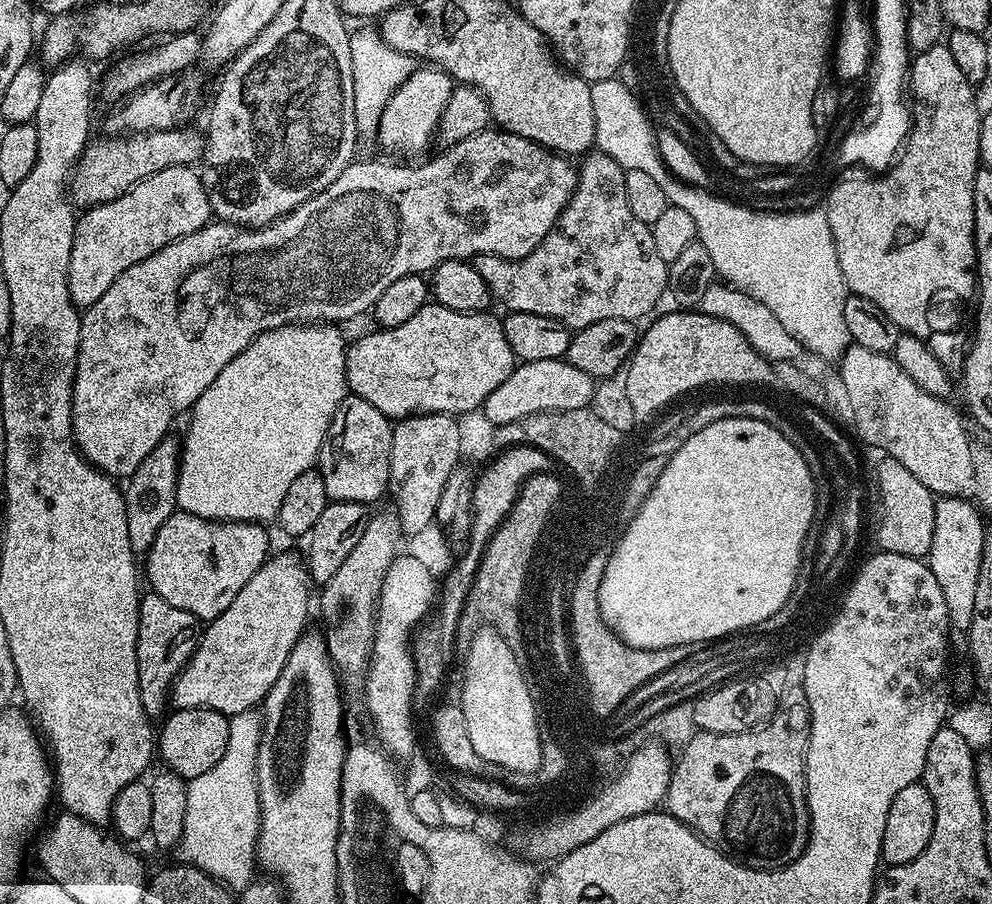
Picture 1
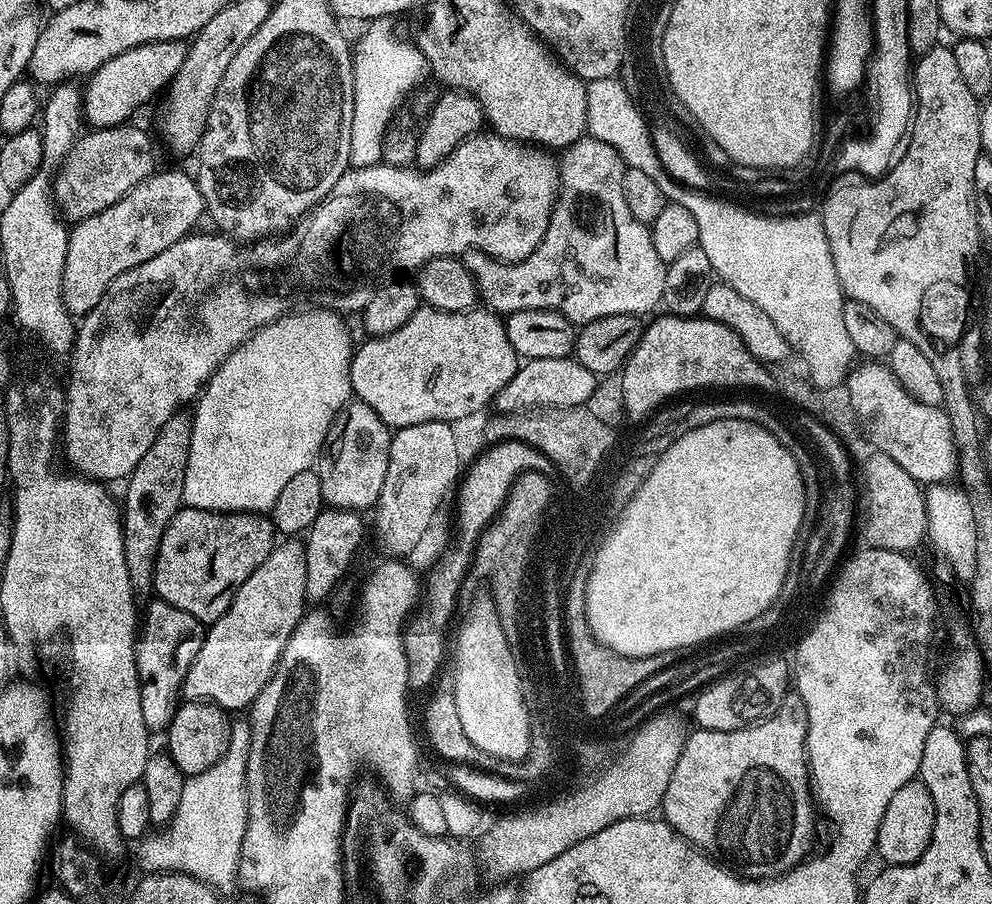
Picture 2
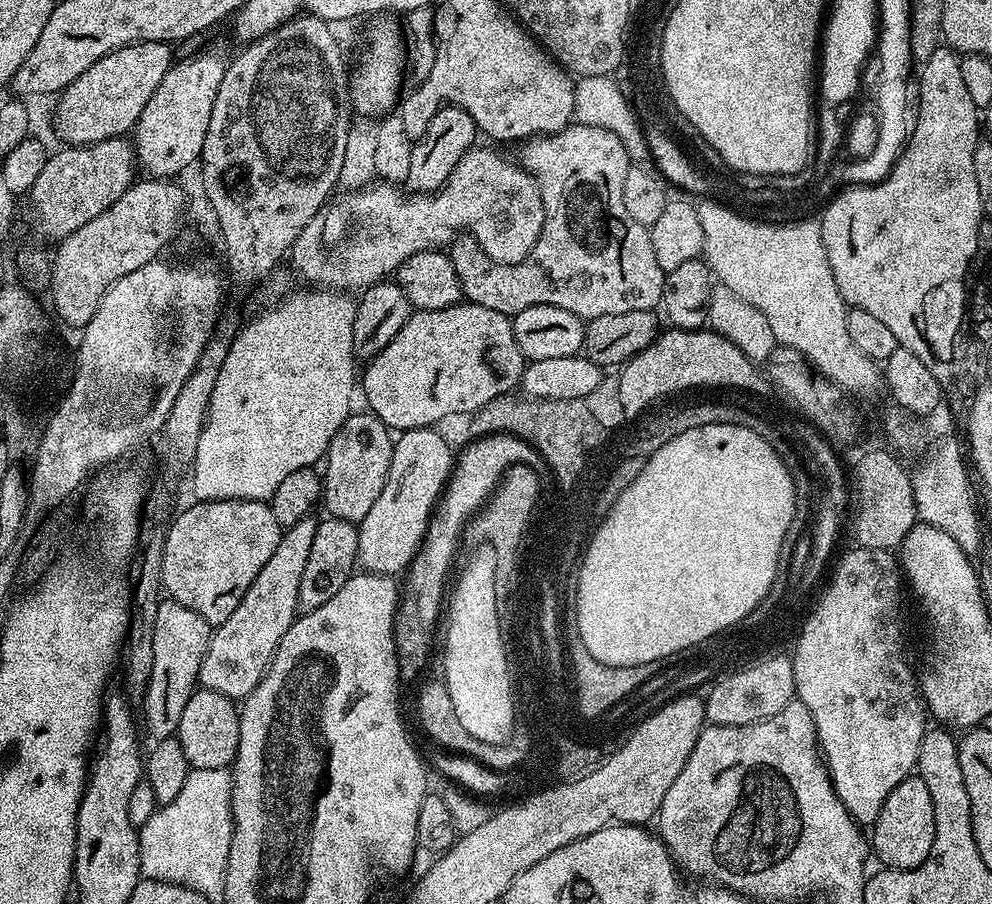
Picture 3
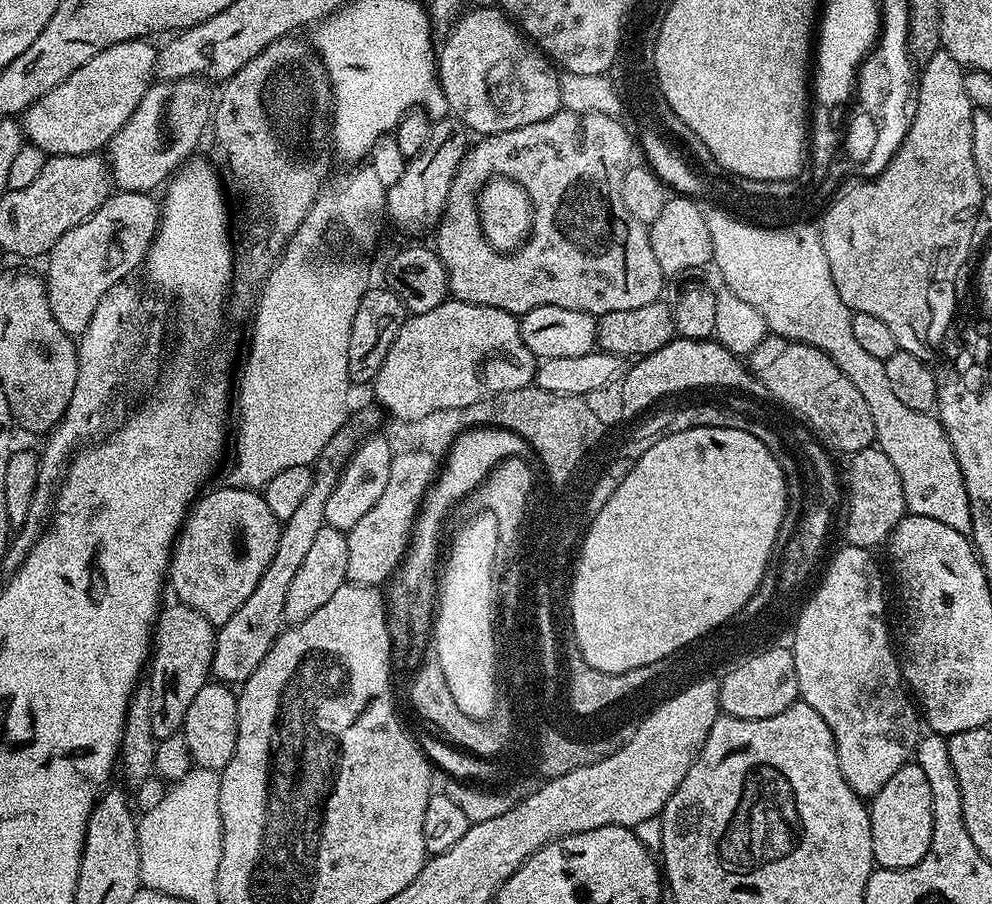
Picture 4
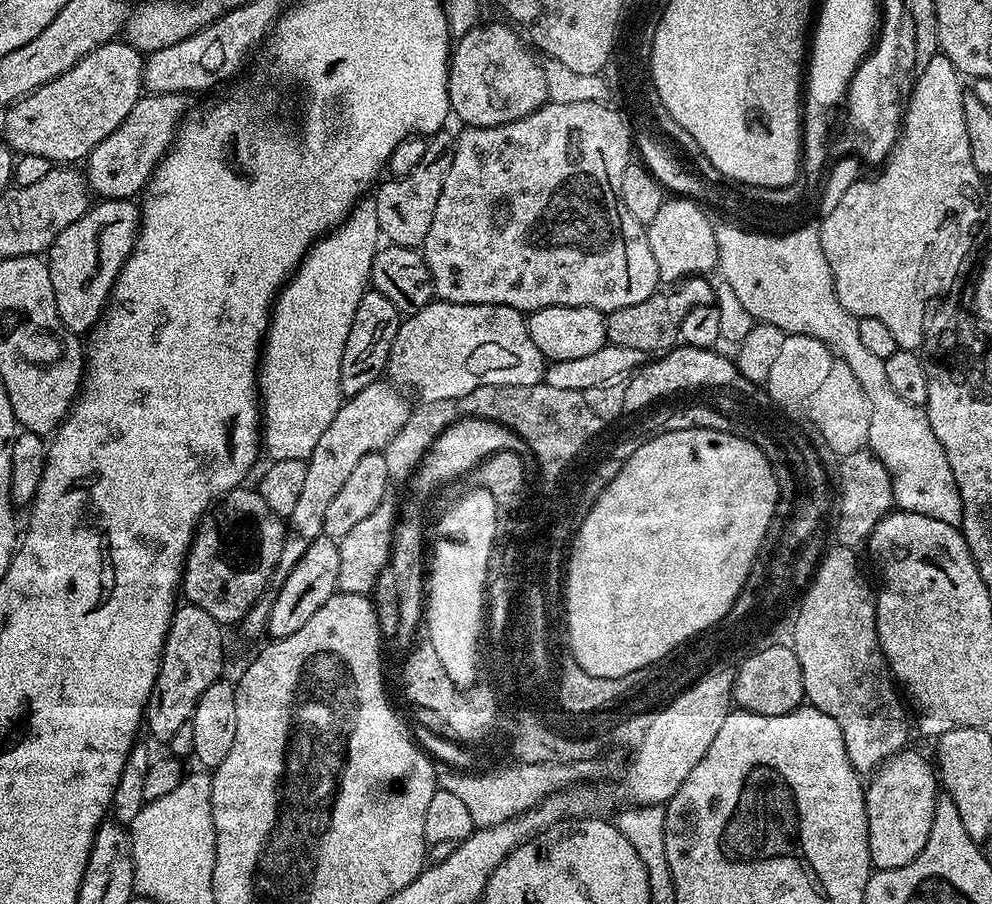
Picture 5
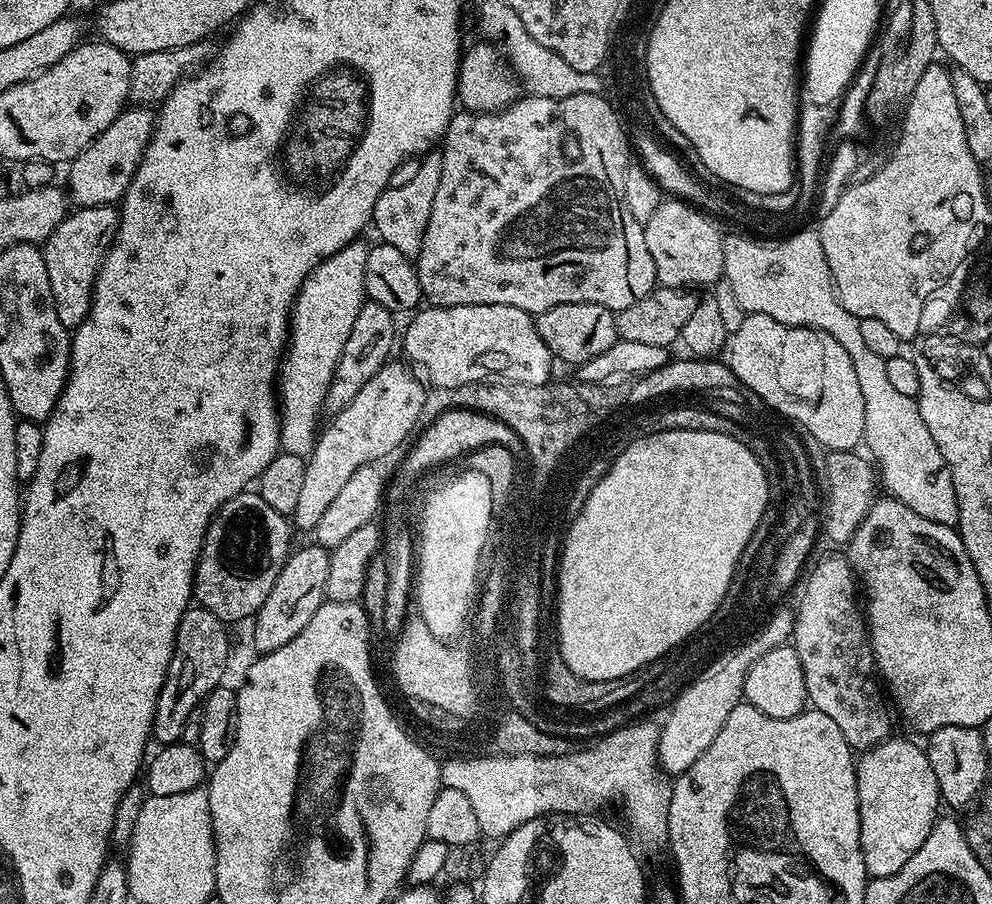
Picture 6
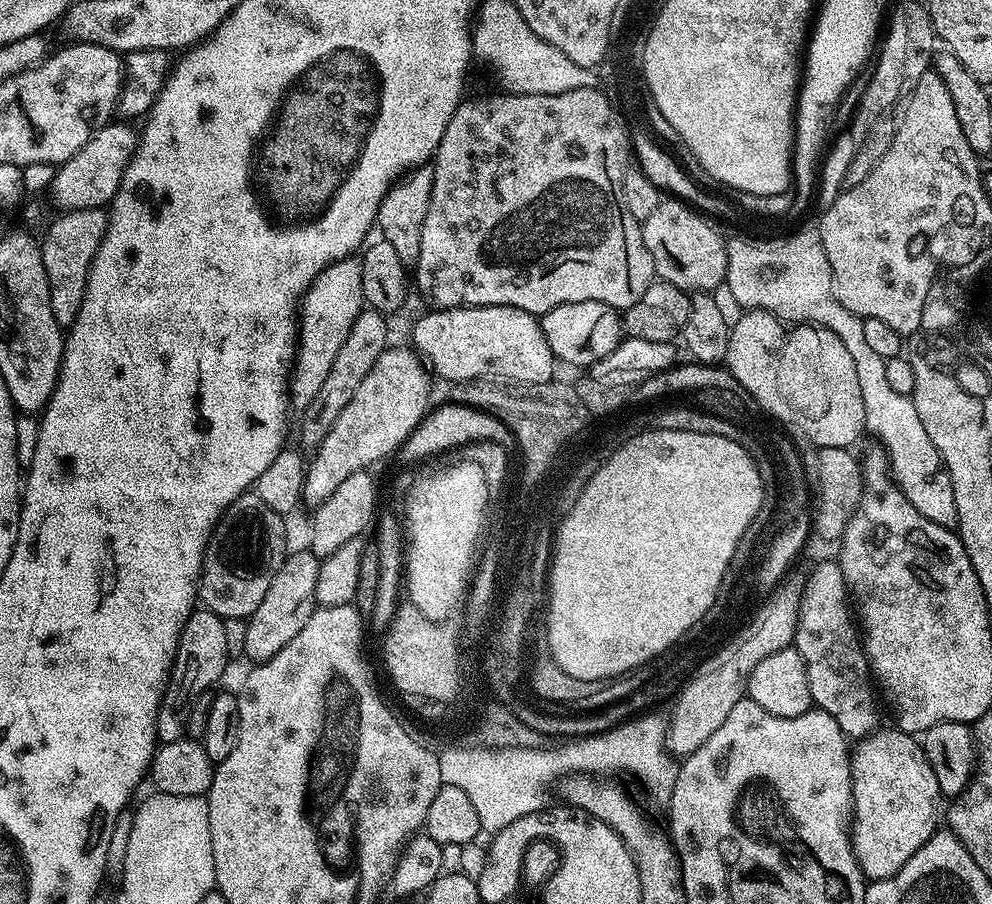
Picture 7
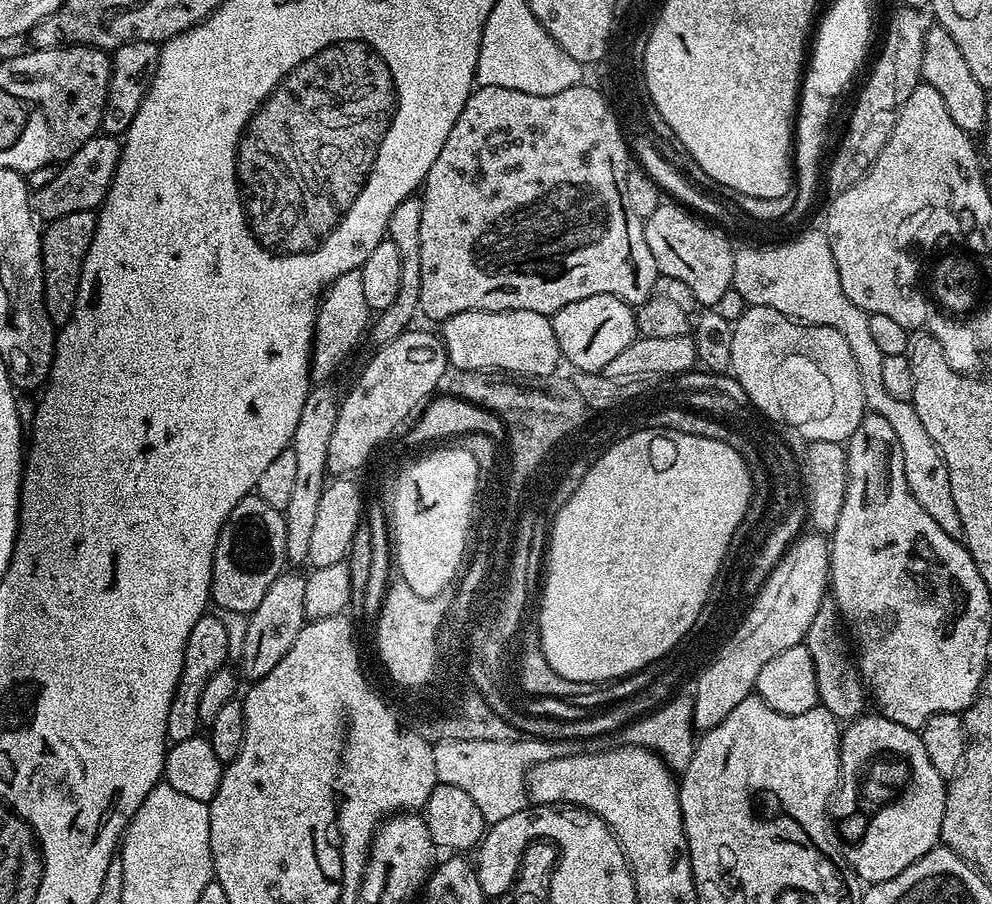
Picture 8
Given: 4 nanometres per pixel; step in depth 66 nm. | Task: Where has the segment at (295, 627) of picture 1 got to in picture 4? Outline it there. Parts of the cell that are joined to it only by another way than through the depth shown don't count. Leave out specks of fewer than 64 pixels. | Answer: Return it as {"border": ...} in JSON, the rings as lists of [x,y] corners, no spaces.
{"border":[[[345,426],[326,442],[322,454],[316,460],[312,473],[312,485],[306,493],[304,501],[298,505],[298,510],[288,520],[283,521],[278,538],[278,550],[274,550],[274,558],[270,558],[270,566],[266,566],[266,574],[258,578],[258,586],[254,586],[254,594],[242,602],[238,610],[234,610],[234,618],[219,625],[214,646],[211,675],[217,681],[229,686],[239,686],[258,670],[258,662],[266,658],[270,646],[280,637],[285,627],[284,610],[286,608],[286,593],[290,591],[290,582],[294,582],[294,574],[302,567],[302,561],[310,546],[314,543],[318,530],[325,528],[324,515],[326,502],[330,494],[334,494],[334,486],[338,482],[345,464],[356,451],[358,435],[352,426]]]}

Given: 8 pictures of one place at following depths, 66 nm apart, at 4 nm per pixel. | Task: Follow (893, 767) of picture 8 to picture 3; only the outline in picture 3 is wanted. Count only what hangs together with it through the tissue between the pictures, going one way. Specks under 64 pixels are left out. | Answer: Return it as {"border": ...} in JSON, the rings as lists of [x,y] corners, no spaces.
{"border":[[[918,774],[907,776],[886,798],[875,824],[870,828],[870,848],[881,860],[884,868],[917,868],[926,862],[930,854],[930,846],[934,846],[934,802],[930,802],[930,790],[926,782]]]}

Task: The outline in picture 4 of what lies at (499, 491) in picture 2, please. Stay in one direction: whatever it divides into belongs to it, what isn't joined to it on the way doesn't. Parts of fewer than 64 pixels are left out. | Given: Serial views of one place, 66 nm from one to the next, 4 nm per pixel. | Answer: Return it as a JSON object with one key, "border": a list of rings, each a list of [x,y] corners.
{"border":[[[471,428],[470,430],[466,430],[462,434],[458,434],[458,438],[452,445],[447,450],[446,455],[443,457],[442,463],[439,465],[437,474],[436,474],[436,479],[433,480],[432,484],[428,488],[428,494],[426,497],[426,512],[428,508],[428,556],[420,556],[417,558],[416,561],[413,562],[412,564],[412,569],[409,570],[409,572],[404,572],[405,570],[400,570],[393,575],[392,580],[394,583],[396,583],[396,593],[394,594],[387,594],[386,599],[392,603],[392,613],[388,615],[388,633],[390,634],[390,642],[392,643],[392,666],[393,669],[397,673],[400,672],[408,672],[411,673],[413,670],[417,669],[420,667],[422,663],[422,657],[419,656],[419,652],[423,650],[424,647],[427,646],[429,647],[430,644],[430,637],[433,635],[434,632],[434,601],[437,599],[438,596],[438,568],[436,565],[436,568],[434,565],[432,565],[432,560],[439,561],[442,556],[442,550],[440,554],[440,531],[443,530],[444,528],[444,520],[445,520],[445,528],[446,528],[446,521],[449,519],[450,513],[453,511],[454,508],[458,504],[460,504],[461,501],[464,501],[466,497],[468,497],[471,492],[475,491],[477,487],[483,481],[486,479],[486,477],[491,474],[491,471],[494,470],[496,466],[498,466],[500,463],[502,463],[506,459],[514,459],[516,457],[521,457],[521,458],[528,458],[532,456],[532,448],[523,440],[521,436],[518,434],[514,434],[510,430],[506,430],[505,428]]]}

